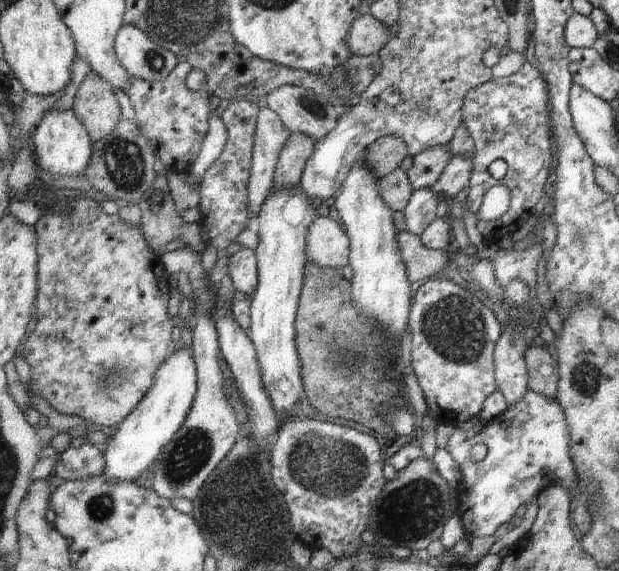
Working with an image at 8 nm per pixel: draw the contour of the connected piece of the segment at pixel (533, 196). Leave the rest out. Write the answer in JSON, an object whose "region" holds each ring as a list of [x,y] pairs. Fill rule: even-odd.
{"region":[[[528,62],[522,65],[513,75],[502,78],[488,79],[478,87],[472,87],[468,91],[464,103],[464,125],[474,142],[473,156],[470,158],[472,169],[470,169],[469,181],[467,184],[468,197],[466,207],[472,215],[478,212],[484,193],[493,186],[506,187],[510,195],[508,211],[494,221],[482,221],[477,219],[474,223],[476,231],[482,236],[483,241],[490,245],[496,243],[504,235],[511,236],[514,231],[534,214],[543,200],[543,186],[549,175],[549,169],[553,165],[552,137],[548,117],[547,95],[544,89],[544,81],[538,75],[537,70]],[[496,160],[506,163],[507,171],[502,180],[494,180],[490,175],[490,165]]]}

